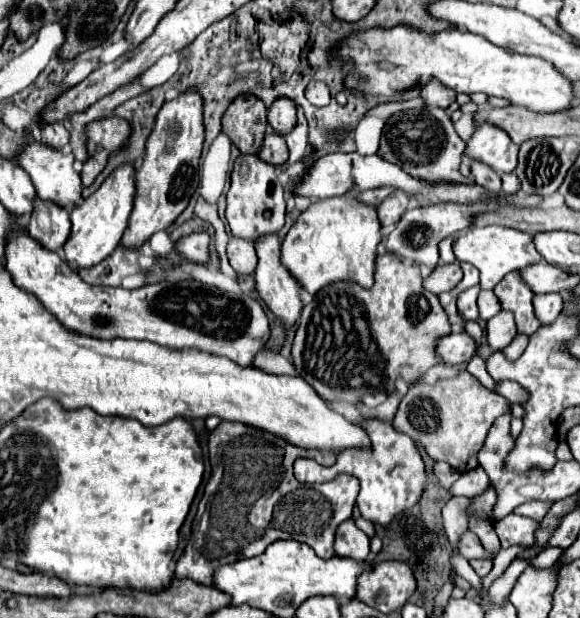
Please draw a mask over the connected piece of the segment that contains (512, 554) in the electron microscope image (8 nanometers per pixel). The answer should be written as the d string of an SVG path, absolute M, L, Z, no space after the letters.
M512 546L507 549L501 549L493 560L493 568L488 575L482 578L482 591L486 592L491 584L507 569L519 552L523 550L521 546Z

